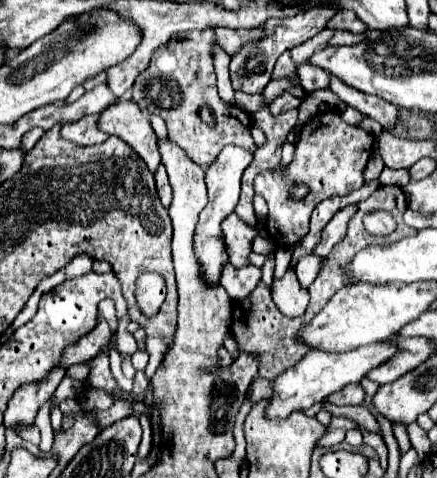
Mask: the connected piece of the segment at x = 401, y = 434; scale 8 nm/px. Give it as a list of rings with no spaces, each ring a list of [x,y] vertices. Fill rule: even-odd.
[[[394,424],[394,436],[396,436],[396,440],[398,440],[400,446],[402,446],[400,454],[406,454],[406,452],[410,450],[410,440],[408,440],[406,426],[404,426],[404,424]]]

